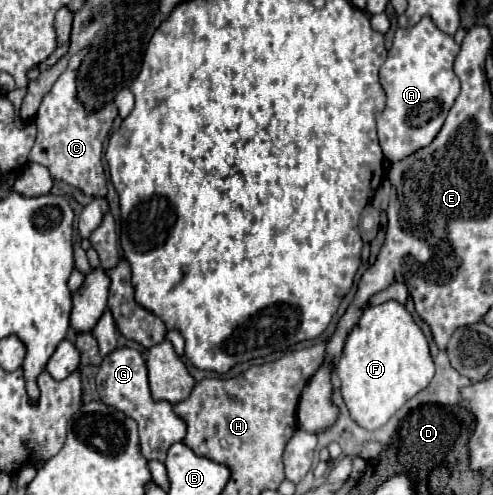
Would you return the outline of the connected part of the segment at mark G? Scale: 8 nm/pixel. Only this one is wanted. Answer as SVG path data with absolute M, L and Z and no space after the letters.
M118 348L110 352L100 364L100 372L96 374L96 386L100 400L108 406L118 408L126 416L134 418L138 422L140 432L140 446L142 454L148 460L166 460L166 452L172 444L182 442L186 436L186 424L182 418L178 418L168 402L156 402L150 396L148 388L148 374L146 374L146 360L138 350L132 348Z

